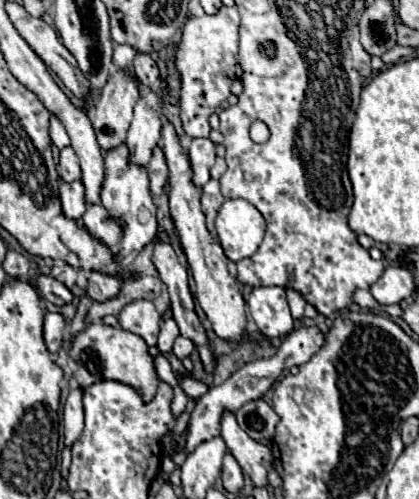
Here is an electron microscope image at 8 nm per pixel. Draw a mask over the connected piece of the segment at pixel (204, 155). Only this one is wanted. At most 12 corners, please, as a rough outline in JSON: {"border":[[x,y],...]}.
{"border":[[209,138],[191,140],[187,152],[197,186],[207,184],[215,164]]}

